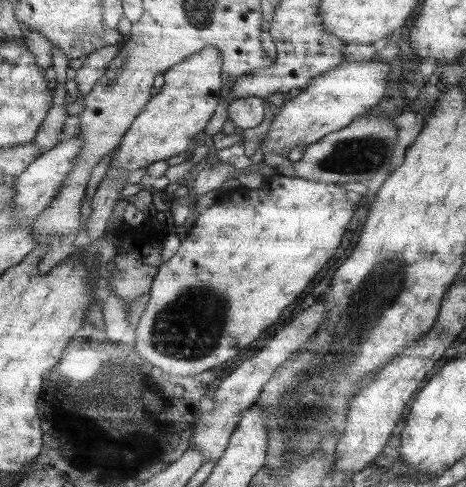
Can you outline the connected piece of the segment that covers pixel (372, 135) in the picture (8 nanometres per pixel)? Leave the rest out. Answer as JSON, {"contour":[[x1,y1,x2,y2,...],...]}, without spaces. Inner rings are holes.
{"contour":[[375,109,364,116,354,118,346,127,342,127,340,131,329,133,320,141,310,144,307,146,302,158,291,164,295,175,307,180,333,184,362,182,375,178,379,174,387,175,396,139,398,139,398,130,394,121,390,121,390,118,385,113]]}

